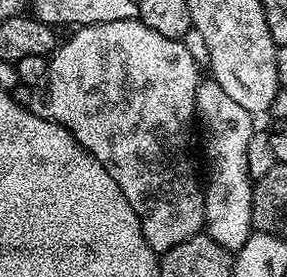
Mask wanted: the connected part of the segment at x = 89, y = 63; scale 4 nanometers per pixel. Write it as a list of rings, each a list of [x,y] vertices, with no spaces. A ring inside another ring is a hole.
[[[112,20],[108,24],[92,24],[91,26],[79,26],[73,31],[74,34],[66,43],[59,45],[55,49],[52,57],[46,63],[46,75],[44,80],[34,90],[32,104],[29,110],[41,118],[49,118],[51,122],[58,122],[73,138],[86,149],[120,184],[120,192],[128,199],[128,204],[132,212],[140,220],[140,228],[144,232],[144,240],[153,248],[154,253],[161,256],[168,252],[168,248],[176,248],[176,244],[181,244],[183,240],[188,240],[192,236],[203,233],[206,217],[204,216],[204,196],[206,195],[203,183],[200,181],[200,174],[194,171],[194,162],[190,159],[190,129],[195,129],[196,115],[194,113],[194,101],[196,100],[196,88],[200,81],[198,75],[198,62],[194,59],[194,54],[185,46],[186,42],[162,36],[160,33],[153,31],[138,20]]]

